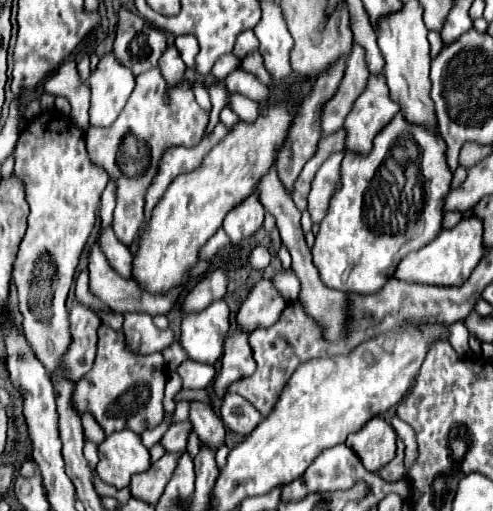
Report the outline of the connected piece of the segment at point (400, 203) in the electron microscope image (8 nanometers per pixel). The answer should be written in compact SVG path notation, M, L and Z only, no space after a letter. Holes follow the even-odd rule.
M397 114L389 126L385 126L377 138L373 140L373 148L369 154L345 154L341 162L341 178L339 188L331 196L327 216L321 222L321 230L315 238L313 246L313 264L319 270L321 282L329 288L341 292L357 292L357 294L375 294L385 286L389 278L393 278L393 270L397 270L397 262L409 252L409 242L427 242L433 240L441 232L443 210L441 198L449 192L451 170L445 162L445 142L441 134L429 134L429 130L421 130L421 126L413 126L405 122L401 114ZM415 134L415 158L409 156L407 166L407 184L399 184L399 178L393 170L389 170L389 162L393 162L393 150L397 146L405 146L407 138Z

